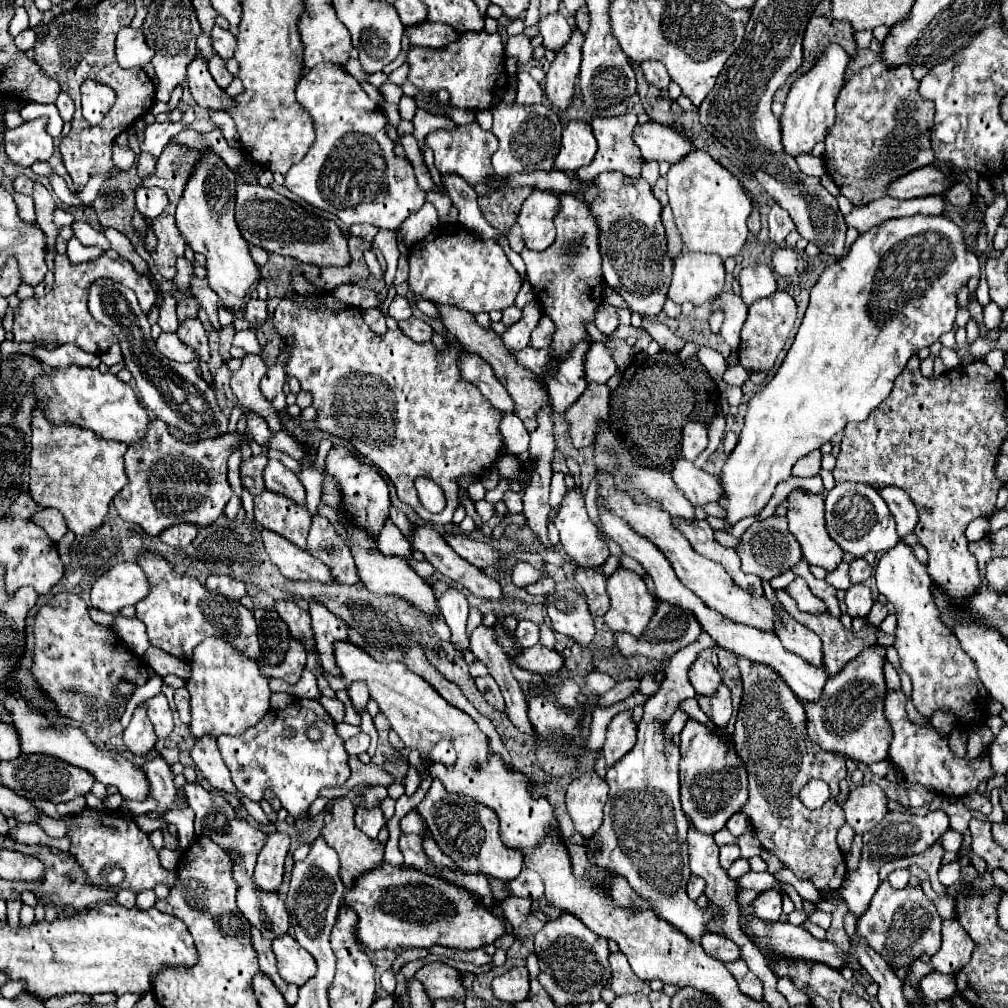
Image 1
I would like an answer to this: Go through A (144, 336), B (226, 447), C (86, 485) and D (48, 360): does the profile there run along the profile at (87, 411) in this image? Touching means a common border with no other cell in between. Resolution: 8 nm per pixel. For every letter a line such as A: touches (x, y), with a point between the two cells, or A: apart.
A: touches (139, 399)
B: touches (144, 437)
C: touches (78, 425)
D: touches (71, 366)

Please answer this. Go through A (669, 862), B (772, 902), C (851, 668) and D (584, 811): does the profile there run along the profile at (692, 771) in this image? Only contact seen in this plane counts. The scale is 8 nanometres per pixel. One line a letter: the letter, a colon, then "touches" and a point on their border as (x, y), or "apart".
A: touches (679, 787)
B: apart
C: apart
D: apart

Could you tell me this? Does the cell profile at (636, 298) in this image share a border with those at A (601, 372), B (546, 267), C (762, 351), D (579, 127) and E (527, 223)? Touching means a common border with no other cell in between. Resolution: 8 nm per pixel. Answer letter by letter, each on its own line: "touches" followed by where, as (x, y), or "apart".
A: apart
B: touches (599, 225)
C: apart
D: touches (562, 171)
E: touches (546, 190)

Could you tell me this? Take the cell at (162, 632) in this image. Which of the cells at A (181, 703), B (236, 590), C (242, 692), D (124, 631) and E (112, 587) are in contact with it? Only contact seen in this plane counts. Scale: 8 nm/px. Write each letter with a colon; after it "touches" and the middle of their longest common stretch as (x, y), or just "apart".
A: apart
B: touches (220, 594)
C: touches (231, 641)
D: touches (145, 629)
E: touches (147, 583)

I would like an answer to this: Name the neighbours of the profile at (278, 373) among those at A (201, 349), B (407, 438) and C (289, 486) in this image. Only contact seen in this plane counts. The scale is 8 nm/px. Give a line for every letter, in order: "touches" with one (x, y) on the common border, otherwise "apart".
A: apart
B: touches (284, 364)
C: apart

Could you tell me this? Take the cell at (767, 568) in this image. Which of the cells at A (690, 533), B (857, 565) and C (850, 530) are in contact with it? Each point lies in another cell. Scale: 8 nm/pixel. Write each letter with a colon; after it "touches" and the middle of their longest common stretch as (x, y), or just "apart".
A: touches (742, 569)
B: apart
C: apart

